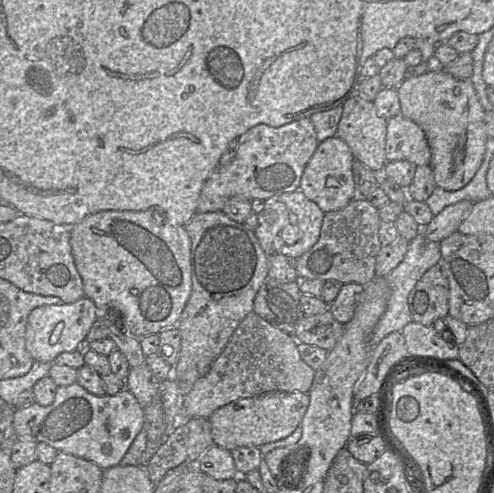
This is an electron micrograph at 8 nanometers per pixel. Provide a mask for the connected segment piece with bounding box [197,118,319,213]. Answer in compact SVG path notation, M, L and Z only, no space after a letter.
M309 118L299 119L280 127L259 124L242 134L237 141L238 149L232 162L218 167L203 185L197 213L222 211L226 201L234 196L241 196L251 201L255 199L265 201L276 195L299 190L304 169L319 144L314 125Z

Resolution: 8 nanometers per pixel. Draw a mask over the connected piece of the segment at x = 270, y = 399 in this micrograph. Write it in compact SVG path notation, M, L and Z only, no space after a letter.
M272 391L238 399L208 418L214 445L231 451L238 447L260 447L284 439L300 426L310 403L308 393Z

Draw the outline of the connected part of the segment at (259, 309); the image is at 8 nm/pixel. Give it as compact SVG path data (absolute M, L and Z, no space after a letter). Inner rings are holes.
M267 277L255 296L253 311L273 327L293 336L298 323L304 316L300 304L301 294L298 279L291 283L282 283Z

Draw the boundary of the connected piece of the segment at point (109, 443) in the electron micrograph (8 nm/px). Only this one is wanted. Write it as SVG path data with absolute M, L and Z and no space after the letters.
M77 382L59 386L51 405L41 406L36 402L27 407L15 408L13 429L18 440L46 443L58 452L65 452L95 463L102 470L119 465L137 434L144 428L143 408L130 391L121 390L114 396L96 396L86 391Z

